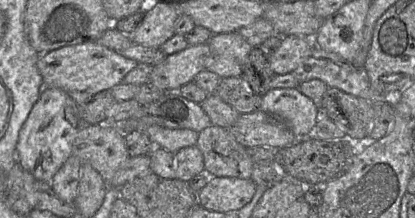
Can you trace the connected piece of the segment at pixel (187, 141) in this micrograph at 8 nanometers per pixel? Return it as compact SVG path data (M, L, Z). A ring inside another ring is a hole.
M151 125L145 132L155 148L161 148L172 154L185 147L197 144L198 132L192 129L170 129L159 125Z

